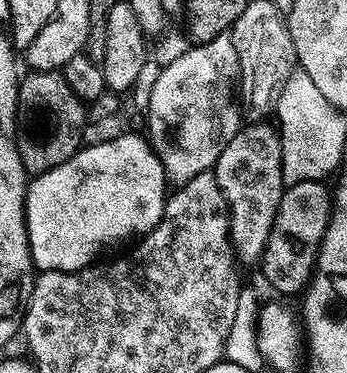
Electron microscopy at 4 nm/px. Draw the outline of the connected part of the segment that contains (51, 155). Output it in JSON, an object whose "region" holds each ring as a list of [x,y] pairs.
{"region":[[[35,69],[27,74],[18,83],[16,140],[27,174],[37,175],[52,171],[52,167],[64,163],[83,148],[82,132],[88,126],[88,109],[76,91],[68,87],[61,72]]]}

